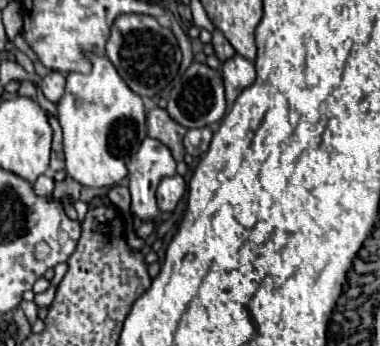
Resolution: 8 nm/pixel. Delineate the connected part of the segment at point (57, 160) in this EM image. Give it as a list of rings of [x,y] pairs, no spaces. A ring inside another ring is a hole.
[[[48,116],[50,118],[50,124],[54,128],[54,142],[52,142],[52,160],[50,160],[50,172],[58,172],[58,170],[64,170],[64,154],[62,154],[62,130],[60,130],[60,124],[56,118]]]

